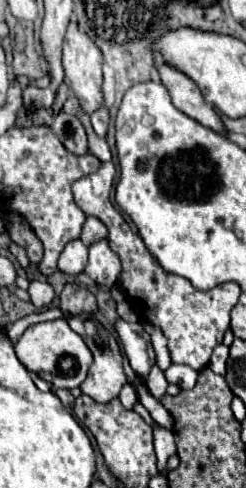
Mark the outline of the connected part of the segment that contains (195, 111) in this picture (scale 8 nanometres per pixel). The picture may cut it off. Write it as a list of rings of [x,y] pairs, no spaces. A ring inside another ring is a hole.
[[[157,62],[159,66],[159,74],[161,74],[161,82],[165,84],[165,88],[169,90],[175,108],[179,108],[181,112],[185,112],[189,118],[197,120],[199,124],[211,128],[217,134],[225,134],[225,126],[221,122],[221,118],[217,116],[217,112],[203,100],[201,90],[195,86],[195,82],[191,78],[187,78],[183,72]]]

